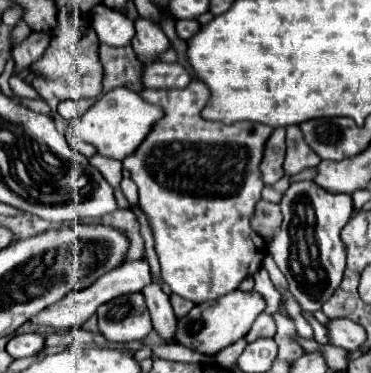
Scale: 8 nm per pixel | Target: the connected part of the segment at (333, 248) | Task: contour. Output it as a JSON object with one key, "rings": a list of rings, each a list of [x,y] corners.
{"rings":[[[304,180],[292,184],[284,192],[280,208],[284,222],[268,250],[286,276],[288,288],[300,308],[314,314],[342,282],[342,274],[346,268],[346,248],[340,232],[352,216],[352,196],[332,194],[316,186],[312,180]]]}

